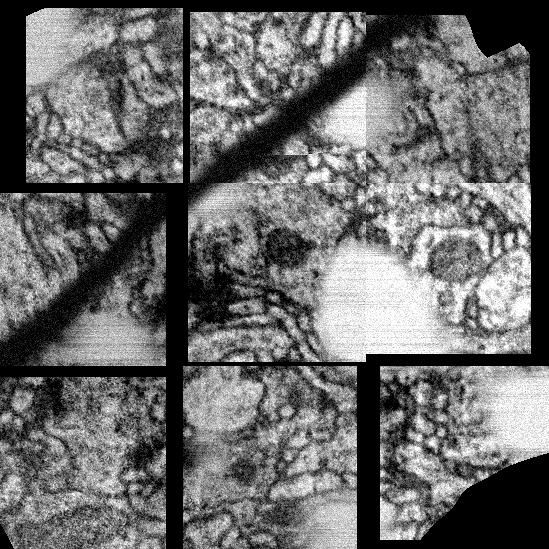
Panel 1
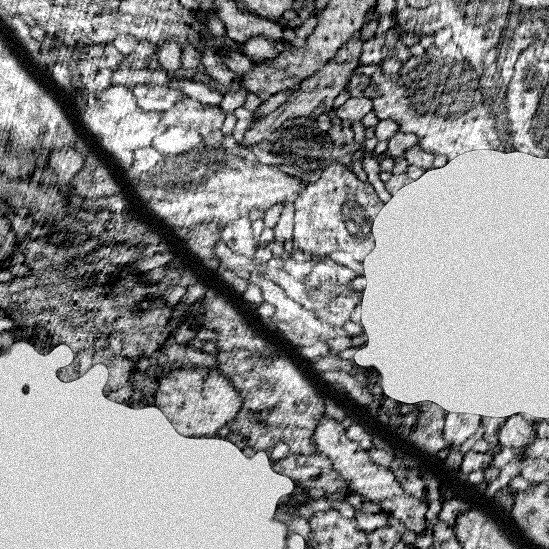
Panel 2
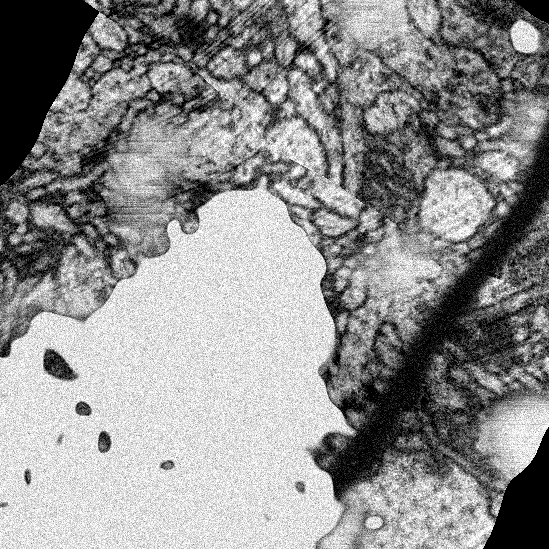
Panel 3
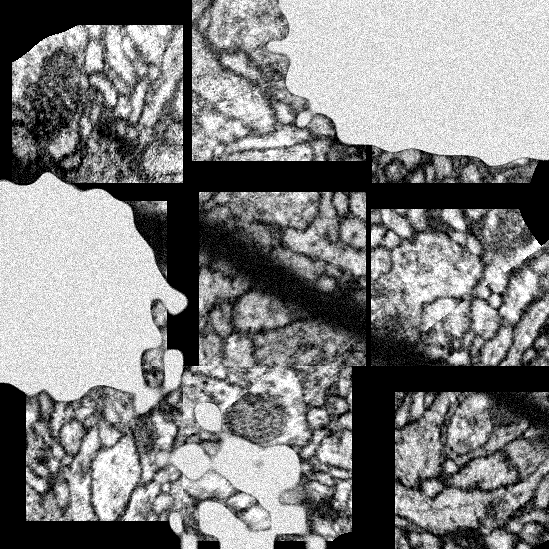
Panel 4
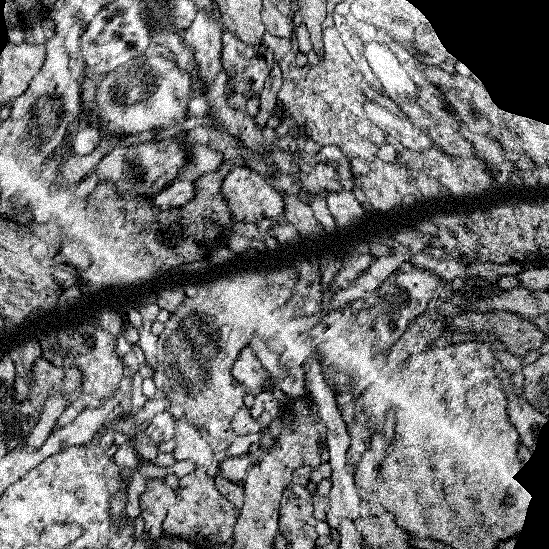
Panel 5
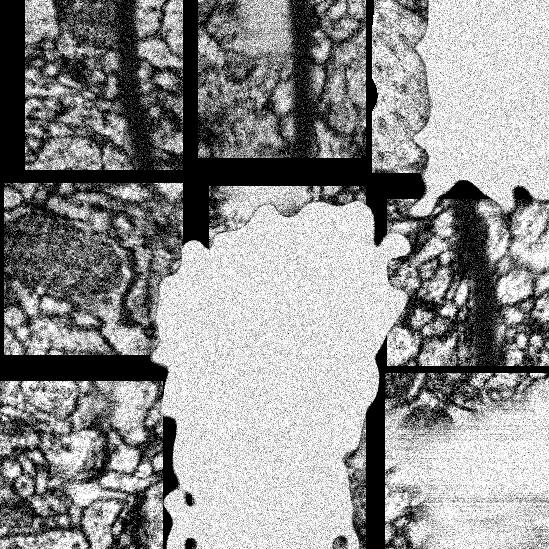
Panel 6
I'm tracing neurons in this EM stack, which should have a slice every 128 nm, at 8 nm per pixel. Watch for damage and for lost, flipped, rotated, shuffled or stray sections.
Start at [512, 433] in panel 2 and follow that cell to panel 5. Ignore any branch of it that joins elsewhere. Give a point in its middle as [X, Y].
[140, 93]

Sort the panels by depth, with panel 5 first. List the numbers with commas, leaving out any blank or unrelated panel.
5, 1, 4, 6, 3, 2

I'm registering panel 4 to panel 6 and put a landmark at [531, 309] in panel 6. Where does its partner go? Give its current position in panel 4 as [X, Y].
[483, 356]

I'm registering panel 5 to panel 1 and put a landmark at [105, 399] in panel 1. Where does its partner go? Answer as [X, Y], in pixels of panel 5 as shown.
[484, 228]

